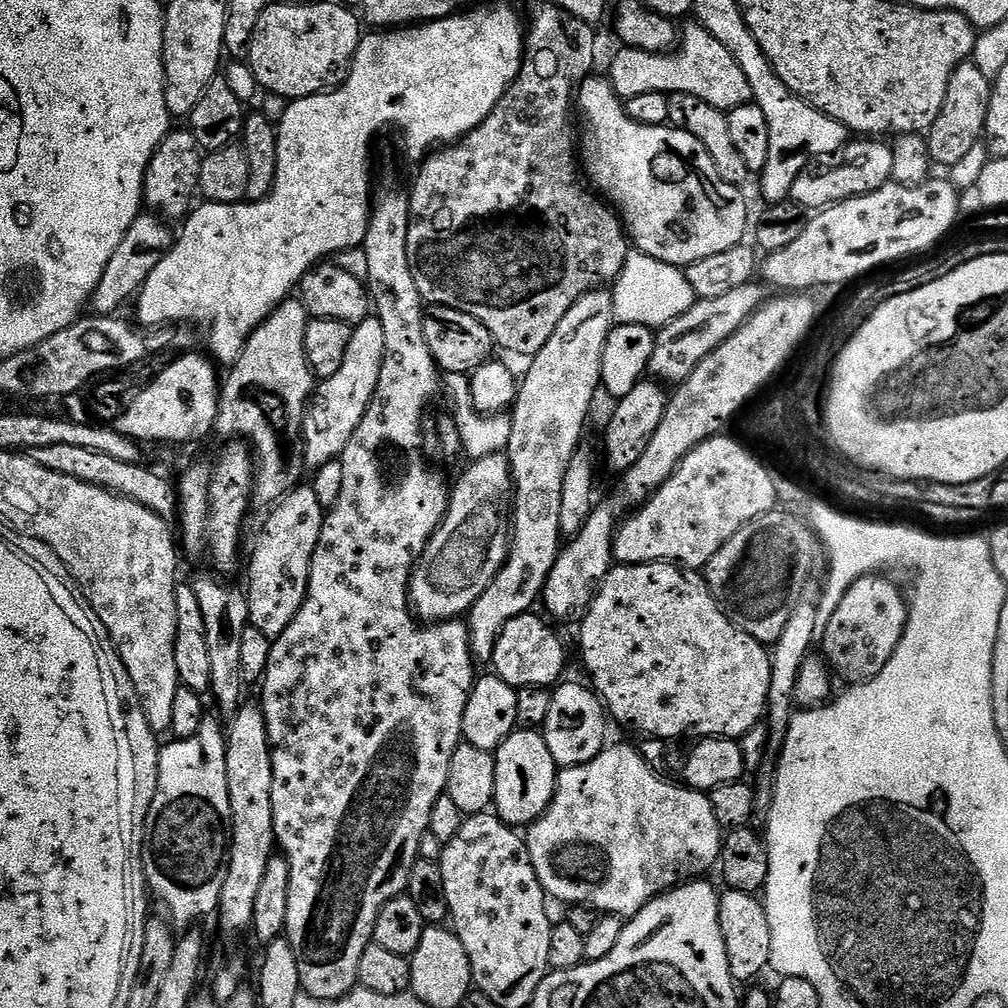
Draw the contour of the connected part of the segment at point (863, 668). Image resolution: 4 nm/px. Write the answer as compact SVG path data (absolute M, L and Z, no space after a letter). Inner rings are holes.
M873 574L863 576L861 580L854 582L846 590L842 602L838 602L834 614L827 617L825 624L828 625L825 628L823 625L823 659L837 677L840 675L845 680L845 685L855 686L857 684L866 684L868 681L873 680L886 666L886 662L890 662L890 658L896 653L896 648L902 642L909 617L906 596L903 591L899 592L888 580L891 579L887 575Z

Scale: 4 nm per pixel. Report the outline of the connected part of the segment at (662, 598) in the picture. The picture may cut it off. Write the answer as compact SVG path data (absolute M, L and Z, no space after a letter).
M625 564L613 567L612 571L600 584L590 610L578 625L580 631L580 652L584 655L584 668L588 671L591 687L600 697L607 715L613 721L625 724L628 728L637 728L648 738L655 738L665 742L676 740L689 732L692 738L705 736L725 736L728 740L743 738L747 732L757 727L765 719L768 711L768 695L770 694L770 670L772 657L769 649L759 644L750 634L741 628L735 628L728 615L718 607L716 599L710 594L703 575L696 570L685 570L675 564Z

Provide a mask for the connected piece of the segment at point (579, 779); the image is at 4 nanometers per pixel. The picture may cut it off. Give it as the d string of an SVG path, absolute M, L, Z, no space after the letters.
M612 743L605 746L593 760L582 766L559 769L556 778L556 793L550 802L550 806L544 811L544 815L539 820L535 820L533 824L527 825L526 828L528 853L532 859L536 877L540 885L544 887L545 893L553 901L555 901L554 899L561 900L564 906L595 908L597 913L600 914L631 918L637 916L656 897L663 896L665 892L670 892L673 888L679 888L682 884L707 877L709 875L707 872L711 868L713 871L717 867L725 833L721 829L718 818L714 818L711 795L696 792L694 789L683 787L679 783L676 783L677 785L667 784L656 771L657 769L653 765L644 761L643 756L635 747L631 748L628 744Z

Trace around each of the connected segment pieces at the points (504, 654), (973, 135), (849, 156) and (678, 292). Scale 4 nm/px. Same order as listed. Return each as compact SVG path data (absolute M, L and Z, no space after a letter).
M536 614L510 618L494 646L491 671L514 689L551 689L561 679L559 676L564 672L564 644L551 628L553 625L547 619L544 620L539 620Z
M965 62L954 70L950 84L946 86L946 102L942 102L942 110L934 122L934 126L926 133L928 153L933 165L949 170L961 161L974 144L985 139L984 127L990 110L993 81L987 80L974 63Z
M856 138L845 144L827 162L817 163L805 170L794 182L790 200L804 210L823 210L831 204L841 204L844 200L878 190L892 180L893 170L894 154L891 143L880 138Z
M639 250L629 251L620 277L611 289L614 314L622 324L641 324L659 330L674 322L697 301L687 275L677 265L667 264Z

